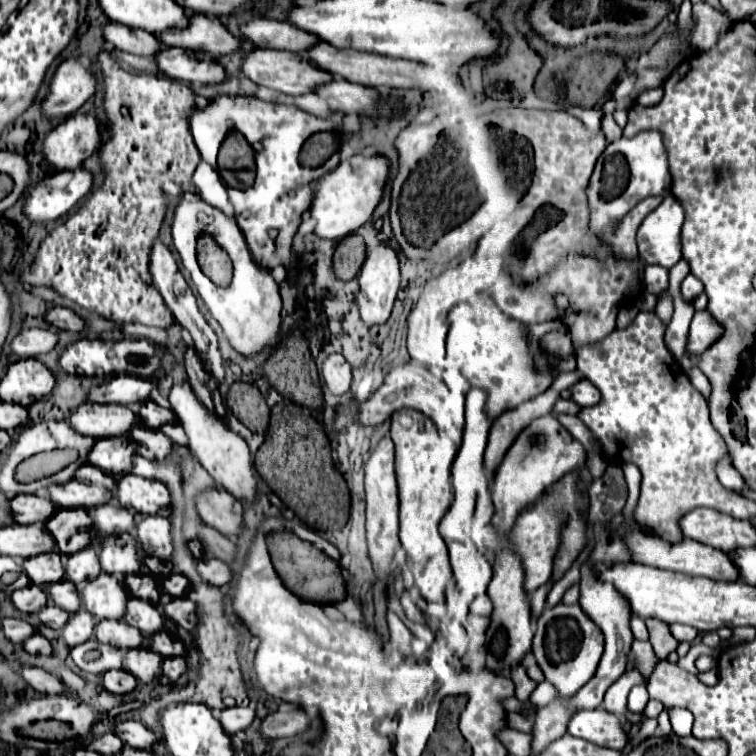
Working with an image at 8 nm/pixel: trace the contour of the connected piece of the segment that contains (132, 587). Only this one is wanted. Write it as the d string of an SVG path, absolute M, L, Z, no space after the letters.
M129 575L125 577L125 585L133 597L141 597L151 603L157 603L161 597L161 589L151 575Z

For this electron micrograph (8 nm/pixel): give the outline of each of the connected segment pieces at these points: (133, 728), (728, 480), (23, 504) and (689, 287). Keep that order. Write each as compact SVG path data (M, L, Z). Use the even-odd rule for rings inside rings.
M125 721L115 727L115 735L119 735L129 747L135 749L151 749L157 743L153 731L149 731L141 721Z
M721 459L717 465L715 465L715 475L719 479L719 483L727 489L733 489L733 491L739 491L739 489L745 489L745 483L741 479L741 475L735 471L735 467L731 465L729 459Z
M17 495L11 501L11 509L17 523L37 523L47 521L55 513L55 503L39 495Z
M687 275L687 277L683 279L681 293L683 293L683 299L685 299L685 301L693 301L701 291L703 291L703 283L699 283L693 275Z

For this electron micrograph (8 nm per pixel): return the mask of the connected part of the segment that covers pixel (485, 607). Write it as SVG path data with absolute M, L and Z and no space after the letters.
M487 594L477 596L471 603L470 610L472 613L483 616L490 616L493 611L493 605Z

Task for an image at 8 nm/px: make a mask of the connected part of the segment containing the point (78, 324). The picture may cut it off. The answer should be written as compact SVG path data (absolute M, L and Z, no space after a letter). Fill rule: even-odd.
M55 307L47 313L47 321L53 323L59 329L67 329L67 331L83 331L85 329L85 321L71 309L65 307Z

